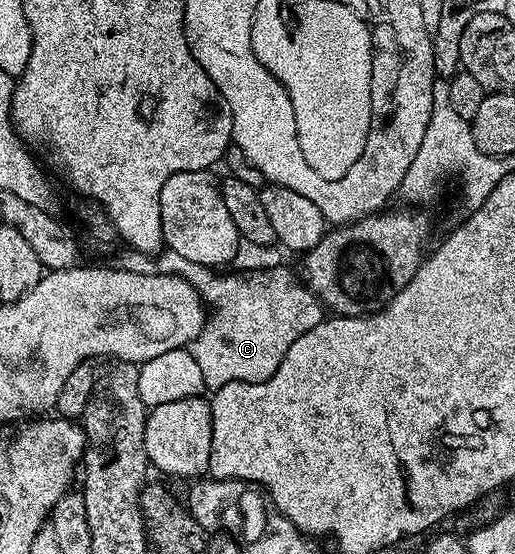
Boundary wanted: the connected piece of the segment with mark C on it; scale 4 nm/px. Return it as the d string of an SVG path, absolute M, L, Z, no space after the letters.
M252 271L249 275L222 273L216 279L216 307L211 308L210 318L190 345L190 350L202 369L208 389L231 383L261 383L278 369L278 365L282 365L286 351L325 318L325 308L316 294L309 291L303 282L295 283L284 271Z

